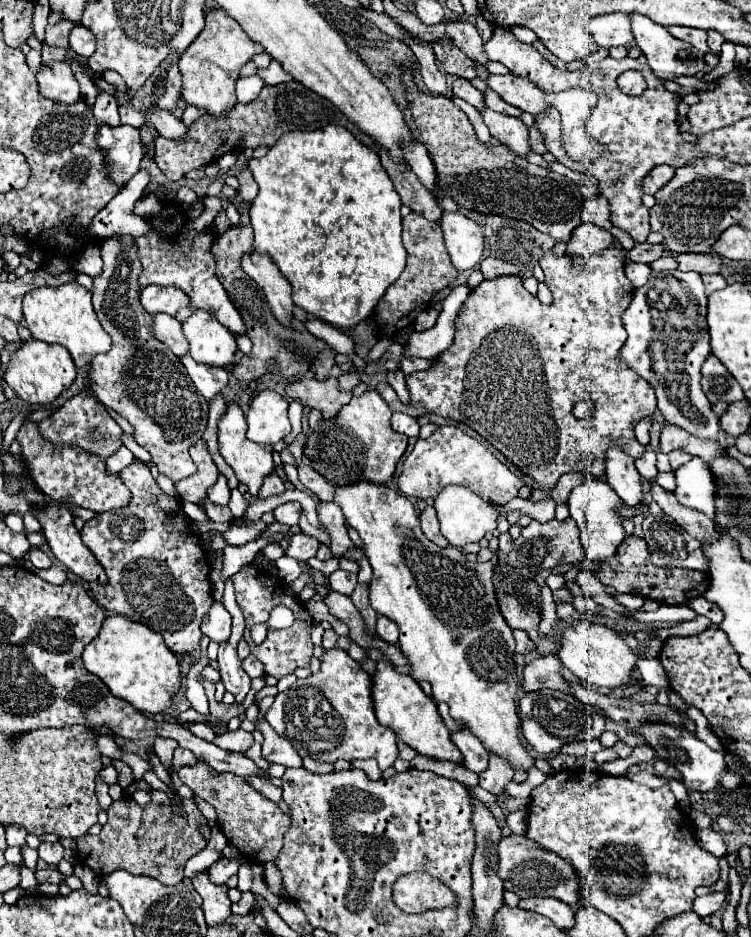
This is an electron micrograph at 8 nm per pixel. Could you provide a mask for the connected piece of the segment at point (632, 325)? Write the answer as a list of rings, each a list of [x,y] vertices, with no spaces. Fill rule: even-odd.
[[[651,271],[645,287],[633,293],[633,301],[623,315],[627,341],[619,349],[619,359],[655,389],[657,409],[667,423],[699,439],[717,439],[719,417],[713,413],[701,387],[701,367],[711,355],[709,333],[707,325],[697,325],[697,301],[693,301],[697,293],[693,293],[677,273],[681,271]]]

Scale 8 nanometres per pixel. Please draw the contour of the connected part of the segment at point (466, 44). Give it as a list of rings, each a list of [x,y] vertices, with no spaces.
[[[447,21],[445,23],[445,29],[447,29],[447,35],[453,37],[453,41],[457,41],[457,47],[467,55],[471,57],[479,67],[485,67],[485,63],[489,61],[485,57],[485,53],[481,53],[481,45],[483,45],[483,39],[477,31],[475,25],[471,25],[469,21]]]

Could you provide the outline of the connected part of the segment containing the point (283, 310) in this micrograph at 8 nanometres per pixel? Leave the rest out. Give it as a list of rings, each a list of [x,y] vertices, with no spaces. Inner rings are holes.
[[[249,253],[243,257],[243,269],[245,273],[257,281],[257,285],[263,287],[267,303],[273,311],[273,315],[279,319],[281,325],[287,329],[293,329],[293,297],[291,297],[291,285],[287,279],[279,273],[279,269],[269,261],[269,257],[259,253]]]

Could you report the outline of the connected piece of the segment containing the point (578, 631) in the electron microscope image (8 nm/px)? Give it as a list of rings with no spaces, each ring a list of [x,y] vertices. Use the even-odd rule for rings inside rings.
[[[583,619],[577,625],[565,627],[565,631],[561,633],[561,645],[563,647],[559,651],[559,657],[575,677],[589,681],[595,687],[605,685],[609,689],[623,689],[635,683],[631,673],[637,657],[613,629],[593,623],[591,619]]]

